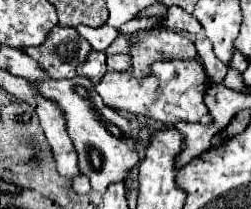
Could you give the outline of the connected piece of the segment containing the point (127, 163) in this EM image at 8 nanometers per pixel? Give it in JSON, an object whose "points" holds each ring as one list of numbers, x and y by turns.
{"points":[[87,77,73,79,49,79,43,83,35,83,43,97,49,97,59,103,67,119,67,131,73,139,73,145,79,153,79,171,89,177,93,191,105,193,111,183,125,183,133,167,139,165,139,155,135,151,135,141,131,137,131,127,125,117,121,117,115,109,103,105,99,93,95,93,95,85]]}

